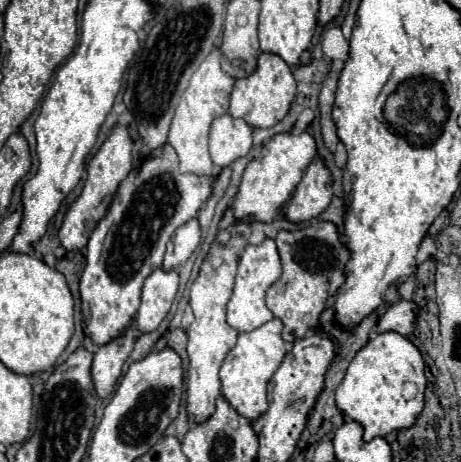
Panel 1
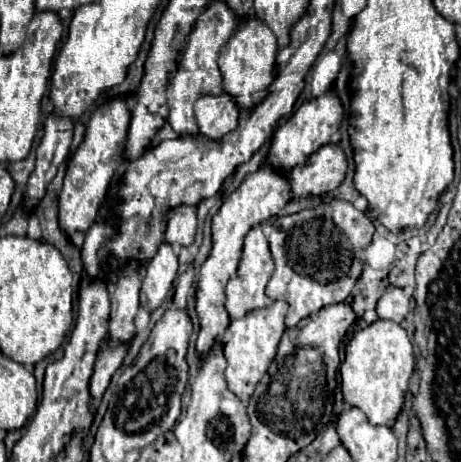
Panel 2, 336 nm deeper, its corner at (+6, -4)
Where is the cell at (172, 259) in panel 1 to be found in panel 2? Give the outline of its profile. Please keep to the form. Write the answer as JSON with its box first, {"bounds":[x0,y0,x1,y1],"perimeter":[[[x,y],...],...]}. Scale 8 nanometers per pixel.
{"bounds":[166,206,196,246],"perimeter":[[[178,206],[168,216],[166,242],[178,246],[190,246],[196,236],[196,210],[190,206]]]}

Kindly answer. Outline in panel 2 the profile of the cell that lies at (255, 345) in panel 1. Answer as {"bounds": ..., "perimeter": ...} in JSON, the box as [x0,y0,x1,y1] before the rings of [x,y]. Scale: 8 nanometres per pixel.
{"bounds":[224,302,288,402],"perimeter":[[[274,302],[268,308],[258,308],[248,312],[240,320],[232,320],[224,334],[224,358],[228,362],[224,376],[226,376],[228,388],[244,402],[250,400],[256,384],[264,378],[266,370],[270,368],[270,362],[274,360],[278,342],[282,338],[282,332],[286,330],[284,326],[286,312],[288,312],[286,302]]]}

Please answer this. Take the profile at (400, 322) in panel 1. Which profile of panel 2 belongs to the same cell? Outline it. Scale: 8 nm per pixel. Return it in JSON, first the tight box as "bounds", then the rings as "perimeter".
{"bounds":[376,288,410,324],"perimeter":[[[390,288],[388,292],[384,292],[376,306],[378,318],[392,320],[396,324],[404,322],[408,312],[410,312],[410,298],[406,296],[406,292],[402,288]]]}

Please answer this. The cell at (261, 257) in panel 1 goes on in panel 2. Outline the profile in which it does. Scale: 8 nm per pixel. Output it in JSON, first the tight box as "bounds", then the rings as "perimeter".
{"bounds":[226,226,274,318],"perimeter":[[[254,226],[244,238],[244,252],[242,252],[242,260],[238,266],[238,276],[232,278],[226,286],[226,310],[228,310],[230,318],[242,318],[250,310],[266,308],[272,304],[272,300],[264,294],[264,288],[266,288],[272,272],[274,272],[274,262],[272,262],[270,250],[268,250],[268,240],[262,234],[262,228]]]}

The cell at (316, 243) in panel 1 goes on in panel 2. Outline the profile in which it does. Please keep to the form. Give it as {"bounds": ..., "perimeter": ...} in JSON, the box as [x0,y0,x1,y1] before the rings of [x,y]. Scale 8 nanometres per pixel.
{"bounds":[266,200,374,328],"perimeter":[[[334,200],[292,216],[278,216],[274,228],[278,232],[268,236],[268,244],[276,270],[266,286],[266,294],[272,300],[288,302],[286,326],[294,328],[320,308],[344,302],[350,296],[362,272],[364,250],[372,240],[374,224],[350,202]]]}

